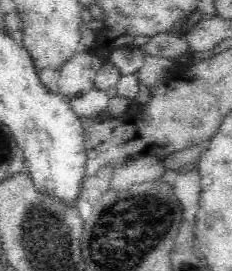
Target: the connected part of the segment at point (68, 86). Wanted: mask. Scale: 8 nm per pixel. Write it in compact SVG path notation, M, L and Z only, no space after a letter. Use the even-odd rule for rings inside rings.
M82 49L76 51L68 61L63 62L58 69L60 78L57 81L58 87L64 97L80 97L88 93L94 87L94 81L98 69L102 67L103 61L96 56Z

